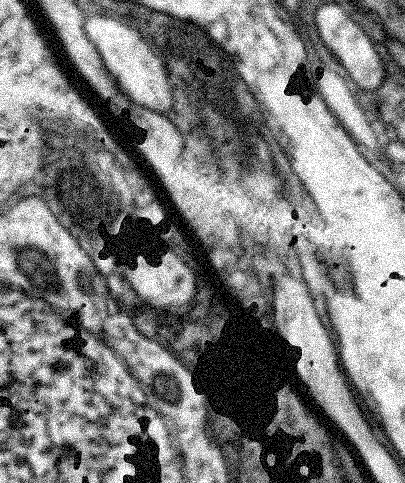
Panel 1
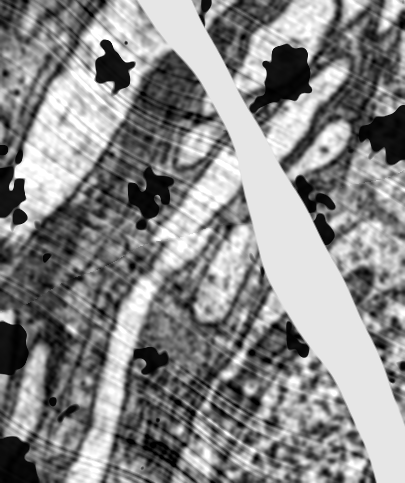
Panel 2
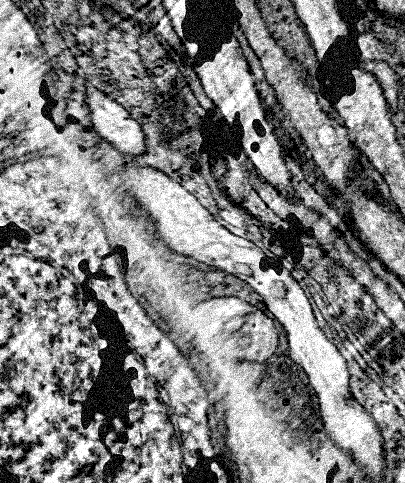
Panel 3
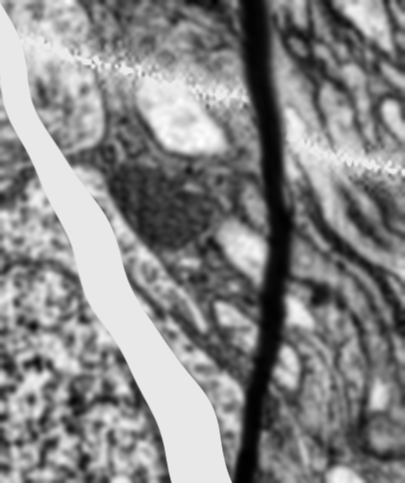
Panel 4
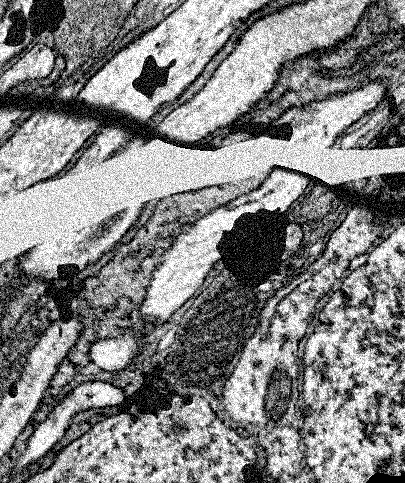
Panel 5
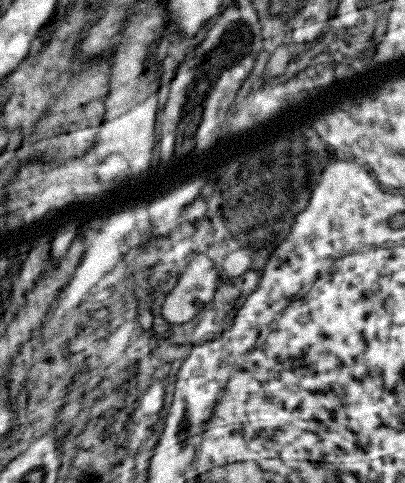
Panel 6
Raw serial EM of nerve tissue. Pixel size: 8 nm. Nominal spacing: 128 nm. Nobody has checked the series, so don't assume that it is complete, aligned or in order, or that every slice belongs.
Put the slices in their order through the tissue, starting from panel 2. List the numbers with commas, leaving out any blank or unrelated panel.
2, 1, 5, 6, 4, 3

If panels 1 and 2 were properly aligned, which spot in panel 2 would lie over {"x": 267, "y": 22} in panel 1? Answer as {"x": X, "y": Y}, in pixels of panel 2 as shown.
{"x": 121, "y": 16}

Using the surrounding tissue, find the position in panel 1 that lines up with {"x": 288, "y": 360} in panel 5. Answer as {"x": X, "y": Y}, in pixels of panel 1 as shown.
{"x": 39, "y": 270}

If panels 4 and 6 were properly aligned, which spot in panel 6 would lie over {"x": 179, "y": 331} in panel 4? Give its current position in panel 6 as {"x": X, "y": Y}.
{"x": 240, "y": 317}

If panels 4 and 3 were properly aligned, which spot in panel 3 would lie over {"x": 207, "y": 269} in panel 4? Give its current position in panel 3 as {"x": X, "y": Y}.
{"x": 185, "y": 266}

